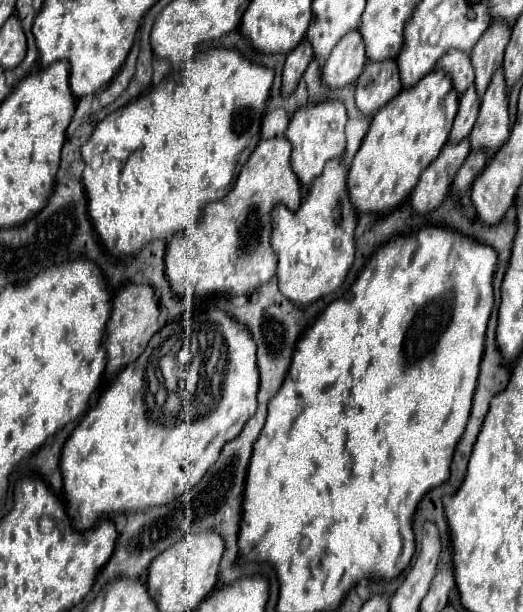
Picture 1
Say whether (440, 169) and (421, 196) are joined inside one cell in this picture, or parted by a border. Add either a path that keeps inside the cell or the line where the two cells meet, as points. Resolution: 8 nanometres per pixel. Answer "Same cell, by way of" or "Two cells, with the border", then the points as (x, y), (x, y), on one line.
Same cell, by way of (438, 188), (421, 189)

